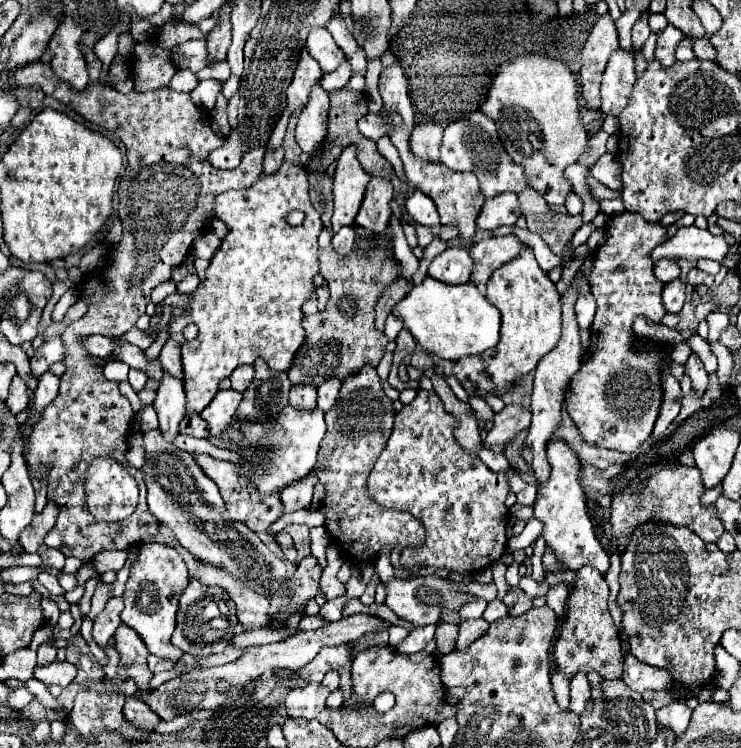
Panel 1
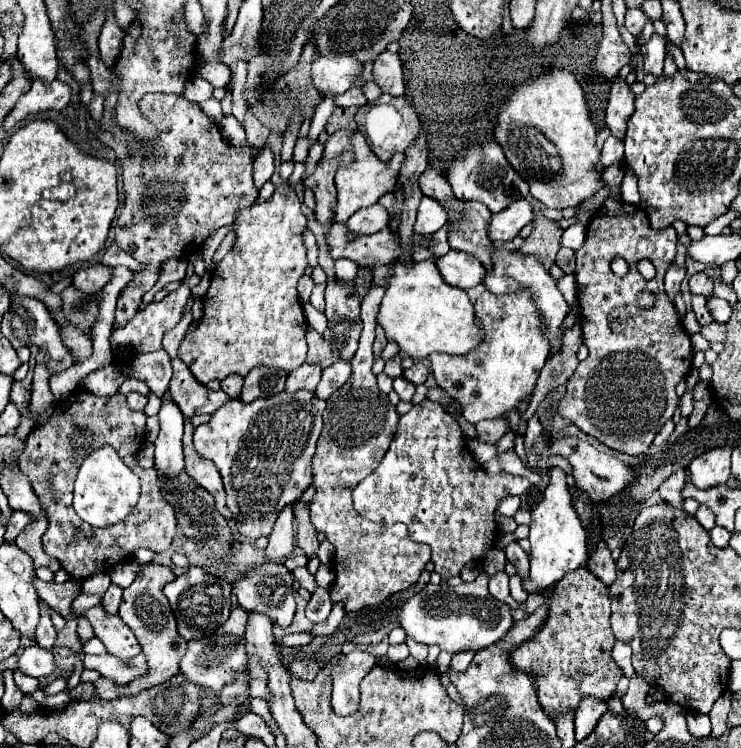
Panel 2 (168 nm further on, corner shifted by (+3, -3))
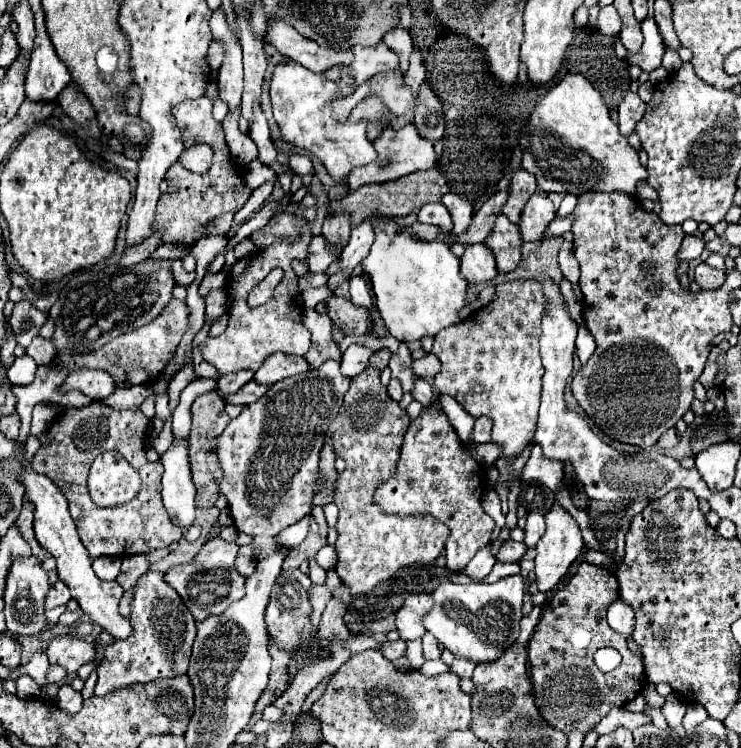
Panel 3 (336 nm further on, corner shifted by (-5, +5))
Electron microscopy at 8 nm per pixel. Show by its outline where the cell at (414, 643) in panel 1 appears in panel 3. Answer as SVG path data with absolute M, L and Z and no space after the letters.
M425 632L421 640L423 640L423 654L425 654L425 660L437 660L437 658L441 656L437 638L435 638L431 632Z

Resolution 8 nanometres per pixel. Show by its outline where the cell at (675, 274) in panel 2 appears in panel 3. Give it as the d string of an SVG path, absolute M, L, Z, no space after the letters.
M685 236L683 244L681 244L679 252L677 252L677 258L679 258L681 262L697 260L697 258L701 256L703 248L705 248L705 244L703 244L703 240L701 240L701 238L697 238L697 236Z

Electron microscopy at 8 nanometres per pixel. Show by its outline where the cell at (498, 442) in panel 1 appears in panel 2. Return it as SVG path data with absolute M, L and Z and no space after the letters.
M481 420L479 424L475 424L475 428L479 442L495 444L509 430L509 424L503 420Z

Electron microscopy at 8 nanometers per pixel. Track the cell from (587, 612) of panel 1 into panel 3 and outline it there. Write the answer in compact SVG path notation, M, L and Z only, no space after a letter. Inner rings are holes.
M583 562L569 584L553 594L527 646L537 708L561 732L591 732L593 724L607 714L607 708L625 706L647 684L641 656L633 654L627 648L627 640L607 624L607 610L617 598L619 584L615 572ZM603 646L615 648L623 656L623 662L611 672L601 672L593 662L593 654Z

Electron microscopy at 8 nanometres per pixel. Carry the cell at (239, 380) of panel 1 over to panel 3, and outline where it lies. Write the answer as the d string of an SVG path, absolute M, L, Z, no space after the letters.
M239 370L233 374L225 374L217 380L217 388L221 394L233 394L237 392L243 384L247 384L249 380L253 380L253 372L251 370Z

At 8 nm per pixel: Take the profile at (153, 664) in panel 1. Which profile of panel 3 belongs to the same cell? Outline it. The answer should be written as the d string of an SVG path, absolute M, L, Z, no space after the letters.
M63 634L51 640L47 648L47 656L51 664L61 664L67 672L77 672L83 664L95 660L95 646L79 640L73 634Z

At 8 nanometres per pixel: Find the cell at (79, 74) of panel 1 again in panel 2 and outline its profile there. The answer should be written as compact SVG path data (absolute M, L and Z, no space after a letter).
M33 80L31 90L19 98L19 104L15 104L11 116L7 116L7 120L3 122L3 128L7 128L9 132L27 116L35 116L47 110L63 110L69 106L69 100L71 88L63 82L53 80L51 84L43 84L41 80Z

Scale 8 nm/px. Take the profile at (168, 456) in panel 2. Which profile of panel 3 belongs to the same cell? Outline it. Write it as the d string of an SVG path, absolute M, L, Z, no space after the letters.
M173 438L169 450L161 456L161 464L165 468L163 482L161 482L163 484L163 504L165 504L171 520L177 526L187 528L195 520L195 484L191 480L191 468L189 468L189 440Z

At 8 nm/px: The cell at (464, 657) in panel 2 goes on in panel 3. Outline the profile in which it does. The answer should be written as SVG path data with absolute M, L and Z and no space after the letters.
M455 658L453 664L451 664L451 672L455 672L459 678L461 676L469 676L471 678L473 668L475 668L475 662L469 660L469 658Z

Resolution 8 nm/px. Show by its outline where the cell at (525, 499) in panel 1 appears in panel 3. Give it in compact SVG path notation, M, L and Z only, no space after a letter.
M539 512L527 514L527 524L525 524L525 546L527 546L527 550L535 548L537 540L543 536L543 528L545 528L545 520Z

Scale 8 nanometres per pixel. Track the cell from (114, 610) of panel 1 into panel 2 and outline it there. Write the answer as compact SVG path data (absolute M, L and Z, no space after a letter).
M111 584L103 596L103 606L109 614L117 614L119 604L121 604L121 596L123 596L123 588L117 584Z

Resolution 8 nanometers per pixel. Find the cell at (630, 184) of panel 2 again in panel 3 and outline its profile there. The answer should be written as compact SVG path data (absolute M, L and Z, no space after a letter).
M627 92L623 102L619 104L619 130L625 138L629 138L635 130L635 124L643 118L645 114L645 102L639 98L635 92Z

